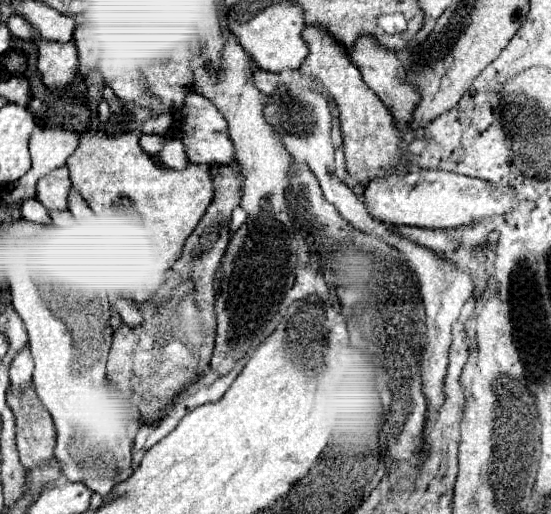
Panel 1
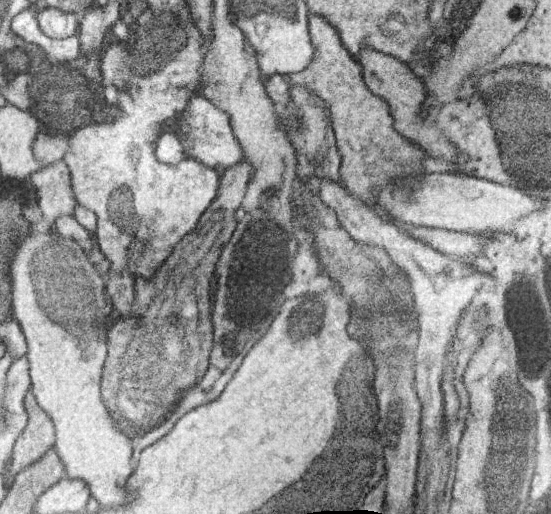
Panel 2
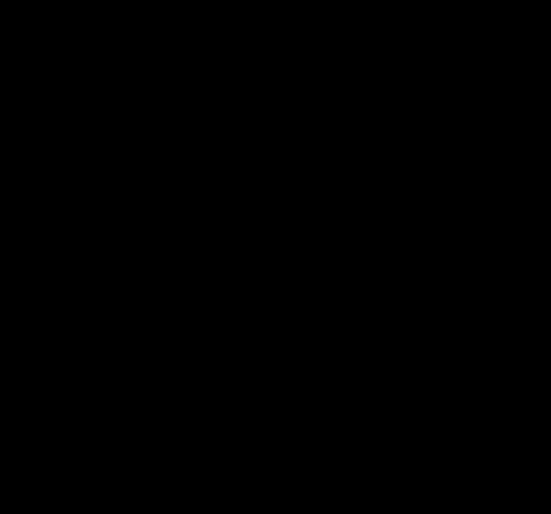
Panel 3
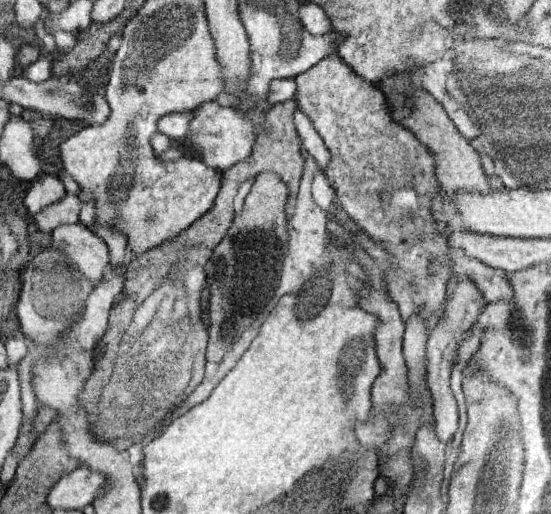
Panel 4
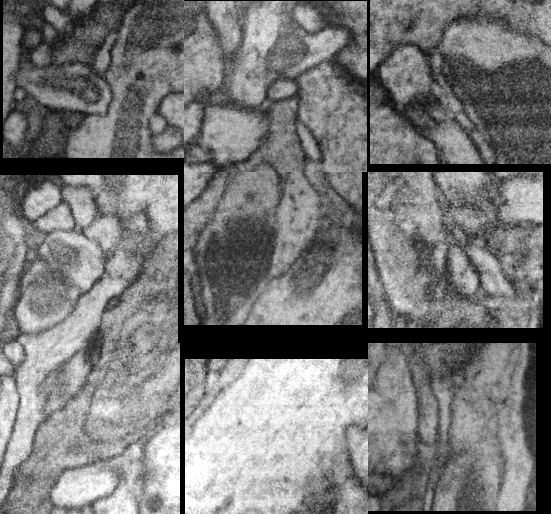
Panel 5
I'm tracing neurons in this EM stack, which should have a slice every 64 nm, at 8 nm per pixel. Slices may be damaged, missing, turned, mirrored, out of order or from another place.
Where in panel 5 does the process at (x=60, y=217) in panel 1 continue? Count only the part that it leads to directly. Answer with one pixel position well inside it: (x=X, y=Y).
(x=81, y=261)

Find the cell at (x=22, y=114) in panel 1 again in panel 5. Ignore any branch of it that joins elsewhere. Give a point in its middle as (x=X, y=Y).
(x=15, y=131)

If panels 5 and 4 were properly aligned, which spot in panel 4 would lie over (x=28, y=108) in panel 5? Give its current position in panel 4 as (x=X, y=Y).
(x=25, y=122)

